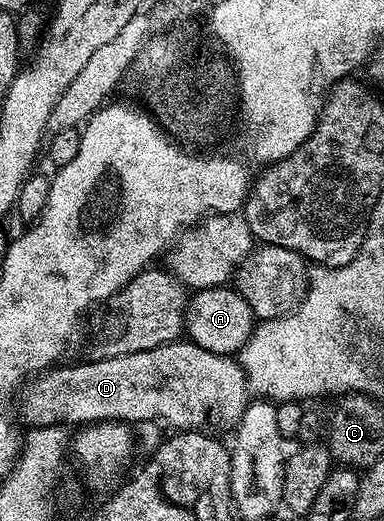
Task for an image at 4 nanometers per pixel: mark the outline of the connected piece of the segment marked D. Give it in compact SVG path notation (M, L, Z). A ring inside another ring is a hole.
M186 339L174 340L143 353L121 354L120 357L88 359L78 365L56 365L36 375L20 397L20 417L25 426L89 425L119 421L136 423L162 419L175 430L195 430L214 417L218 423L233 426L240 420L250 400L246 374L235 358L209 353Z

